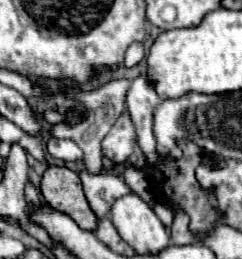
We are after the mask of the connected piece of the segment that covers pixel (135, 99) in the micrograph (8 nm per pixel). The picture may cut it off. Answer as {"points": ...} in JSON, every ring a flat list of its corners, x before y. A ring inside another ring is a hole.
{"points":[[144,75,136,77,132,81,132,87,128,91,126,109,130,113,130,119,136,129,136,141,146,157,146,167,154,167,158,163,156,157,156,139,152,133,152,111,162,101,162,97,156,95,152,85,146,81]]}

